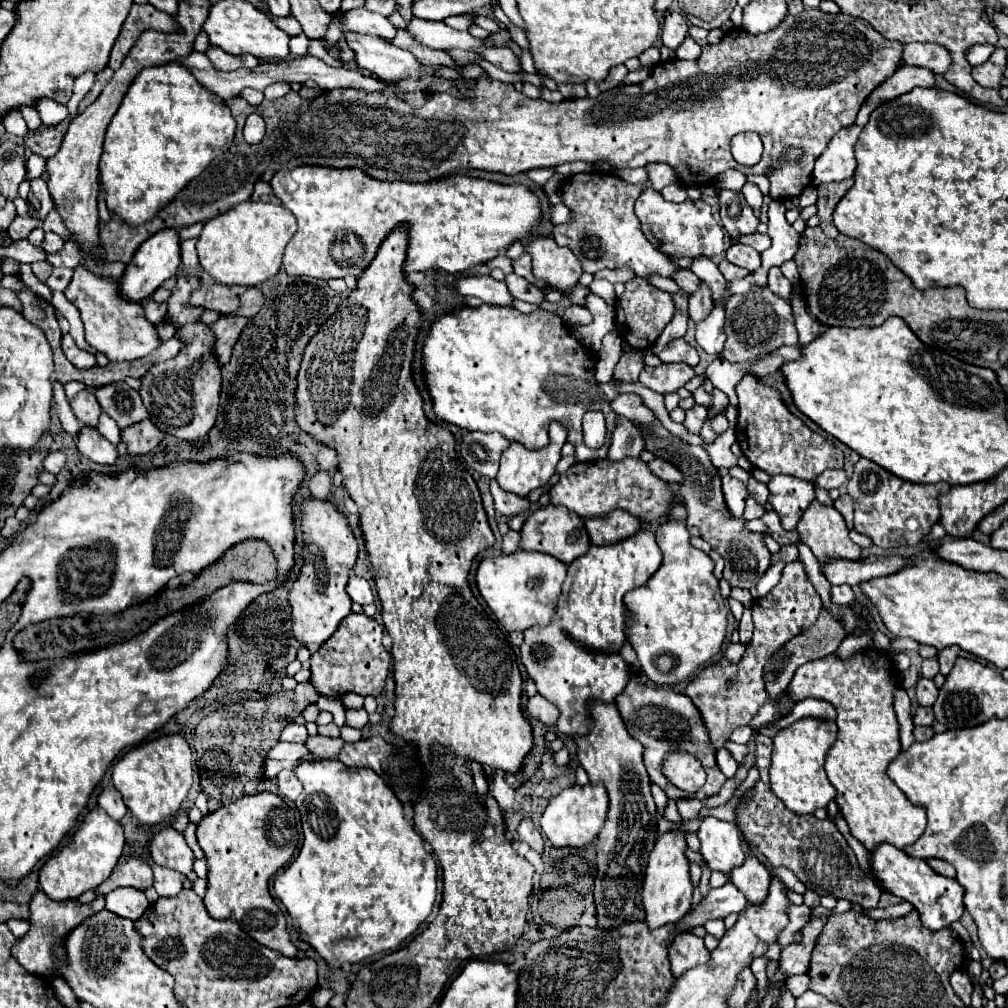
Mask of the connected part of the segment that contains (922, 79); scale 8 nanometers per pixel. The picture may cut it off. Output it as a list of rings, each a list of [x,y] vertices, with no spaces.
[[[903,64],[895,76],[887,78],[879,88],[875,88],[875,92],[871,92],[867,96],[867,100],[863,102],[859,114],[857,114],[857,120],[855,124],[857,126],[865,126],[867,120],[869,120],[869,114],[883,102],[889,102],[897,96],[903,96],[907,92],[911,92],[913,88],[917,86],[927,86],[927,88],[933,88],[935,86],[935,74],[927,68],[915,68],[915,66],[907,66]]]

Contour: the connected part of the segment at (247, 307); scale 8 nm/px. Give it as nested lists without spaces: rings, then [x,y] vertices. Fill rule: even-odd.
[[[247,288],[241,294],[241,306],[239,312],[235,314],[243,314],[243,316],[255,316],[265,304],[265,294],[259,288]]]

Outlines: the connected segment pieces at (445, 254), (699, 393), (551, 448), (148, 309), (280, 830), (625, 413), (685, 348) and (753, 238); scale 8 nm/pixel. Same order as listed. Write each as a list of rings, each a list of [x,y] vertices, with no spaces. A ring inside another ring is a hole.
[[[299,166],[295,170],[275,172],[271,178],[271,188],[285,208],[297,218],[297,232],[289,240],[283,254],[283,268],[291,276],[311,276],[311,278],[343,278],[347,274],[359,276],[375,258],[375,252],[383,238],[397,226],[407,224],[409,230],[409,252],[405,260],[405,272],[427,272],[433,268],[457,274],[479,264],[493,260],[507,252],[507,248],[517,240],[527,240],[535,228],[541,224],[541,202],[523,184],[499,184],[469,176],[449,176],[427,184],[409,182],[377,182],[367,174],[345,168],[315,168]]]
[[[705,378],[705,380],[703,380],[703,384],[693,392],[695,404],[701,404],[701,406],[711,408],[711,390],[713,390],[713,384]]]
[[[551,424],[549,428],[549,446],[541,448],[541,450],[527,450],[525,446],[511,442],[511,448],[507,448],[507,452],[503,452],[501,456],[501,464],[499,464],[499,474],[497,474],[497,482],[505,492],[513,492],[517,496],[527,496],[531,490],[545,486],[551,476],[555,474],[557,462],[561,460],[561,449],[567,438],[567,430],[561,424]]]
[[[143,298],[141,306],[143,306],[143,310],[145,310],[145,318],[147,318],[149,322],[159,324],[159,322],[165,320],[165,312],[167,312],[167,304],[165,304],[165,302],[159,304],[159,302],[155,302],[153,298]]]
[[[271,792],[243,796],[203,816],[197,824],[197,840],[209,868],[207,894],[203,898],[207,912],[215,920],[235,918],[259,944],[283,956],[297,956],[299,948],[289,936],[287,920],[269,894],[271,876],[291,860],[297,848],[299,832],[293,810]]]
[[[623,394],[623,396],[619,396],[619,398],[615,398],[613,402],[611,402],[611,408],[619,414],[619,416],[623,416],[623,418],[627,418],[627,420],[631,420],[631,422],[643,422],[643,424],[647,424],[647,420],[649,420],[649,424],[653,422],[653,420],[657,420],[657,416],[653,414],[653,410],[649,410],[645,404],[643,404],[643,400],[641,400],[641,396],[637,396],[637,394]]]
[[[675,338],[675,340],[671,340],[665,348],[663,348],[663,352],[659,354],[659,358],[663,360],[663,362],[685,362],[685,364],[689,364],[689,366],[697,366],[697,362],[699,362],[699,354],[697,354],[697,350],[691,346],[691,344],[687,344],[683,338]]]
[[[755,232],[755,234],[751,234],[751,236],[731,238],[731,242],[733,242],[733,244],[737,244],[737,242],[741,242],[741,244],[749,244],[749,246],[753,246],[757,252],[763,252],[763,250],[767,250],[767,248],[771,246],[771,238],[769,238],[769,234],[759,234],[759,232]]]

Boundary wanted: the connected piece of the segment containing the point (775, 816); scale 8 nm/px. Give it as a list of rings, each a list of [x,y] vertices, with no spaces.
[[[757,734],[755,738],[755,766],[759,770],[759,780],[753,786],[751,796],[741,796],[735,808],[735,824],[741,832],[741,838],[757,848],[771,866],[785,866],[797,874],[797,878],[813,892],[825,896],[831,894],[835,898],[845,898],[851,902],[859,902],[863,908],[877,908],[881,890],[869,880],[869,876],[861,870],[853,850],[845,846],[843,834],[831,820],[817,820],[813,814],[797,816],[785,808],[785,804],[775,796],[769,782],[771,768],[771,750],[773,740],[765,734]]]

